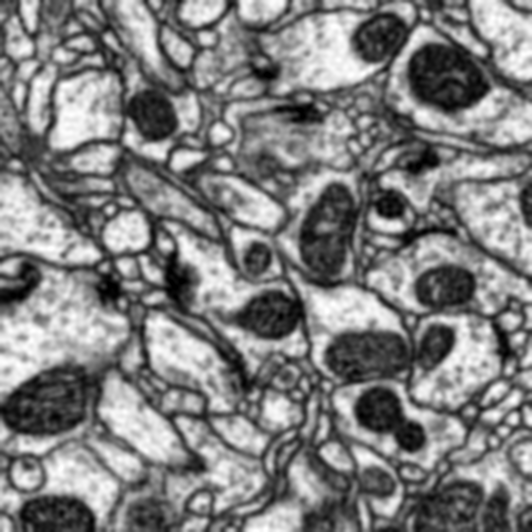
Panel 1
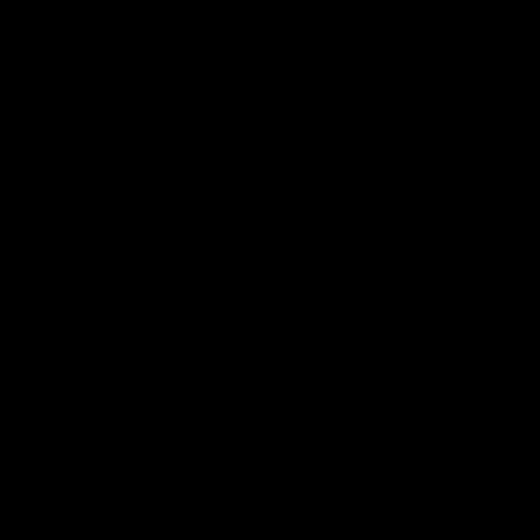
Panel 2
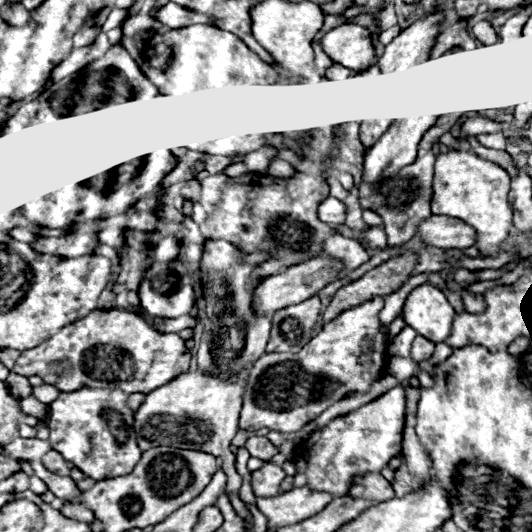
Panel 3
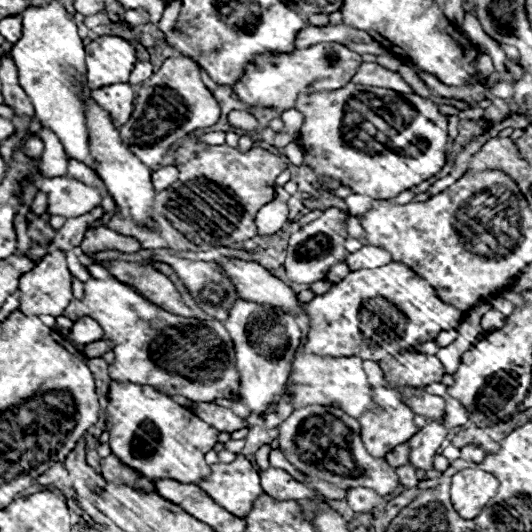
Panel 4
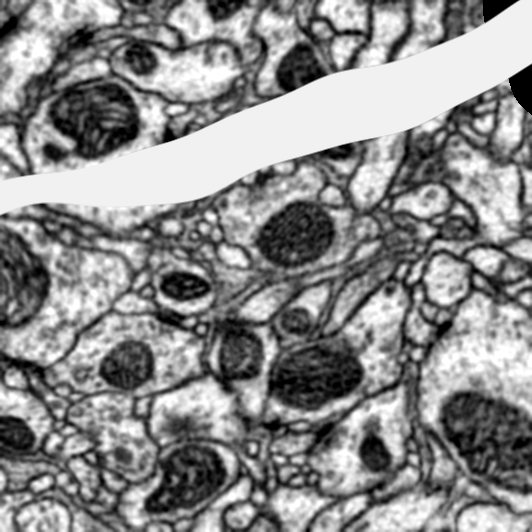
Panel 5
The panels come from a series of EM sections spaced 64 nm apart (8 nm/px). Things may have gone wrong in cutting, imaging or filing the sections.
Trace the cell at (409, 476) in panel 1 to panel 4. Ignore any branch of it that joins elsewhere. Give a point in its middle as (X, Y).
(362, 500)

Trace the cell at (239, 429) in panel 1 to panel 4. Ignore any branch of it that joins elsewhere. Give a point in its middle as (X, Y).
(237, 486)

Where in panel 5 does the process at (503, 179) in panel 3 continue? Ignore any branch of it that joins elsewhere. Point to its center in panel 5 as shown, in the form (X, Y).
(491, 188)

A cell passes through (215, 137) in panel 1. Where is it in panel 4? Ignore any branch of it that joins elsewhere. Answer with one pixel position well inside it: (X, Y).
(164, 178)

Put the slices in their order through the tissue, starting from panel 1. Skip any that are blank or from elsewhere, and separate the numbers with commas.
1, 3, 5, 4

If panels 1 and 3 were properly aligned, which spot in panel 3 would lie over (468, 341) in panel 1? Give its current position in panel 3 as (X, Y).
(81, 412)

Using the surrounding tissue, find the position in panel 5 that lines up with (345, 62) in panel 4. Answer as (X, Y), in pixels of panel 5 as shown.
(123, 59)

